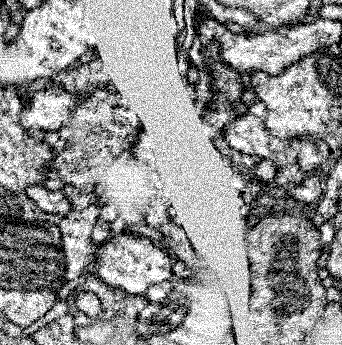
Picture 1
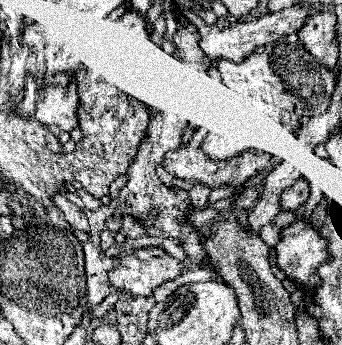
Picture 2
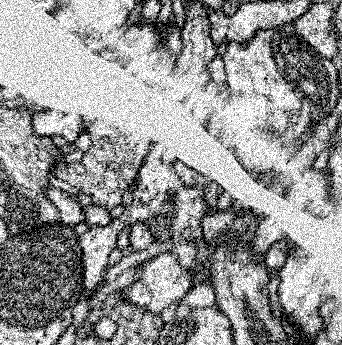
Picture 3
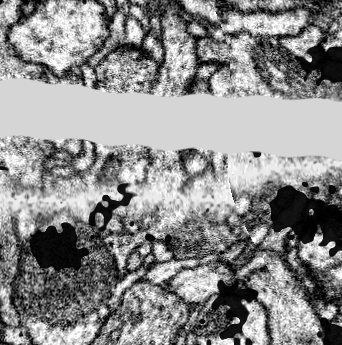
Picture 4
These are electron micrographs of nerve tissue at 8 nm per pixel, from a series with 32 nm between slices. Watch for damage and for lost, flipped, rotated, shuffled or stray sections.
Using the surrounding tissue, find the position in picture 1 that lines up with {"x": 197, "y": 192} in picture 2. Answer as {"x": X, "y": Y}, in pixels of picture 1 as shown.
{"x": 262, "y": 173}

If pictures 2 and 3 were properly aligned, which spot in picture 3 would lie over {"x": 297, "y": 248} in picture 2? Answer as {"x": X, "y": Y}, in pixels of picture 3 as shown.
{"x": 300, "y": 279}

